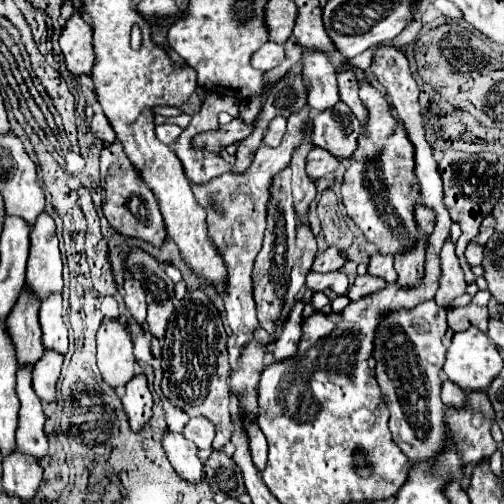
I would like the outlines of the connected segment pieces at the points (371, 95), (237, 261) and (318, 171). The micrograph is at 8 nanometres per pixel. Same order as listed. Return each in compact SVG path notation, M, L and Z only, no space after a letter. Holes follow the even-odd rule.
M366 80L360 86L360 100L368 108L368 126L358 140L356 152L350 156L350 166L344 176L344 206L366 240L374 242L382 254L404 252L420 236L414 222L414 204L420 196L420 186L414 176L414 148L402 124L392 116L386 98Z
M304 106L300 112L292 114L288 118L288 130L284 134L284 140L280 142L280 146L270 148L270 146L260 146L254 162L250 164L250 168L244 174L232 174L226 172L218 178L212 178L210 182L204 184L192 184L192 192L194 198L208 210L208 238L210 242L216 246L218 254L224 258L226 262L226 290L224 290L224 302L226 302L226 314L228 314L228 322L230 328L236 336L236 344L238 348L242 348L246 342L252 340L254 336L254 328L258 326L256 320L256 306L254 306L254 296L252 296L252 264L256 254L260 252L260 244L264 238L264 230L266 230L266 204L270 198L270 184L272 184L272 176L276 172L282 172L292 158L292 152L300 146L304 130L310 126L310 108ZM214 196L216 202L220 202L220 206L224 208L224 214L216 214L208 204L208 198Z
M312 148L306 158L306 172L312 180L318 180L326 176L328 172L334 172L338 168L338 160L332 158L330 152L324 152L322 148Z

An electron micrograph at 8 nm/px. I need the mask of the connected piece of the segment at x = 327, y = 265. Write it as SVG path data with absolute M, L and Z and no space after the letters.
M328 248L326 252L322 252L314 258L312 272L332 272L332 270L342 268L344 264L346 264L346 260L340 256L340 252L336 248Z

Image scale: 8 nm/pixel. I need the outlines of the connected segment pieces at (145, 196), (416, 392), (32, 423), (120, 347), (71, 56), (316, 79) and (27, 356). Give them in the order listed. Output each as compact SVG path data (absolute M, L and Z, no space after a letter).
M116 140L114 144L106 146L100 156L100 170L102 170L102 212L108 218L110 226L126 236L142 238L154 246L160 246L166 240L164 230L164 218L160 214L160 208L156 206L156 198L152 190L140 180L140 172L132 168L132 162L124 154L122 144Z
M434 300L422 302L412 310L398 310L384 316L378 332L376 332L376 346L374 346L374 358L376 358L376 380L380 384L380 390L384 394L384 402L390 410L390 432L392 440L402 448L402 452L410 458L410 462L426 462L434 460L444 446L444 412L446 406L440 400L440 388L442 388L442 366L444 366L444 354L446 348L442 344L442 336L446 334L446 308L440 308L434 304Z
M20 368L18 370L18 384L16 392L20 398L20 422L16 432L16 444L18 450L26 456L34 456L38 462L48 454L48 438L44 434L44 412L42 402L36 396L32 388L32 368Z
M118 320L102 322L98 330L98 368L110 388L126 386L132 380L136 360L132 354L132 340L126 326Z
M74 12L66 22L60 36L60 48L64 52L68 72L72 72L74 76L92 72L92 66L96 62L92 48L92 28L78 12Z
M304 50L302 52L302 74L308 78L308 104L314 110L326 110L332 108L336 102L340 102L338 94L338 82L336 82L336 70L324 54L316 50Z
M22 288L22 294L8 316L8 334L16 348L18 364L34 366L36 360L44 356L42 332L38 324L38 308L40 302L26 288Z

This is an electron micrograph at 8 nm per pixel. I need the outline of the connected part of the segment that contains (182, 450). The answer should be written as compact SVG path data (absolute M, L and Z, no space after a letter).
M166 432L162 446L166 450L166 456L170 460L170 464L174 466L174 470L192 484L200 484L202 482L202 474L204 474L204 466L198 458L198 448L186 440L182 434L174 434L174 432Z

